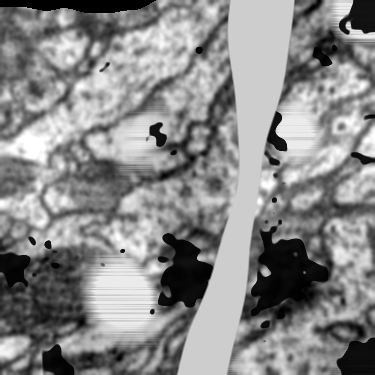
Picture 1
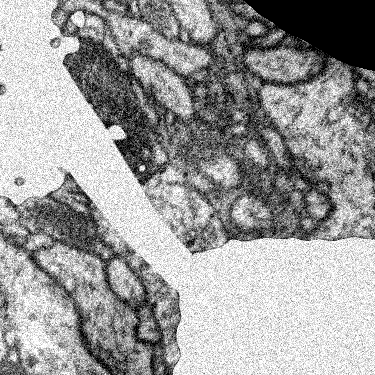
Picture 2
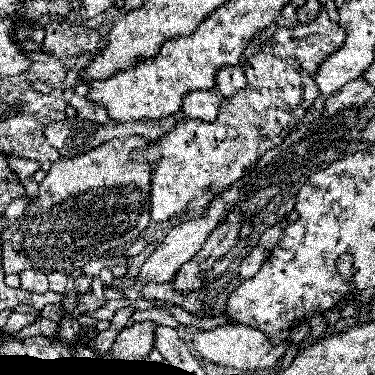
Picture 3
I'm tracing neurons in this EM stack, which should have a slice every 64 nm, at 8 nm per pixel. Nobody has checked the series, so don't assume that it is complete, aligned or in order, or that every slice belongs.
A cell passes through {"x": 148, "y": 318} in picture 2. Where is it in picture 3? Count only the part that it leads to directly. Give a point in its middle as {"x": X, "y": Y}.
{"x": 228, "y": 80}

